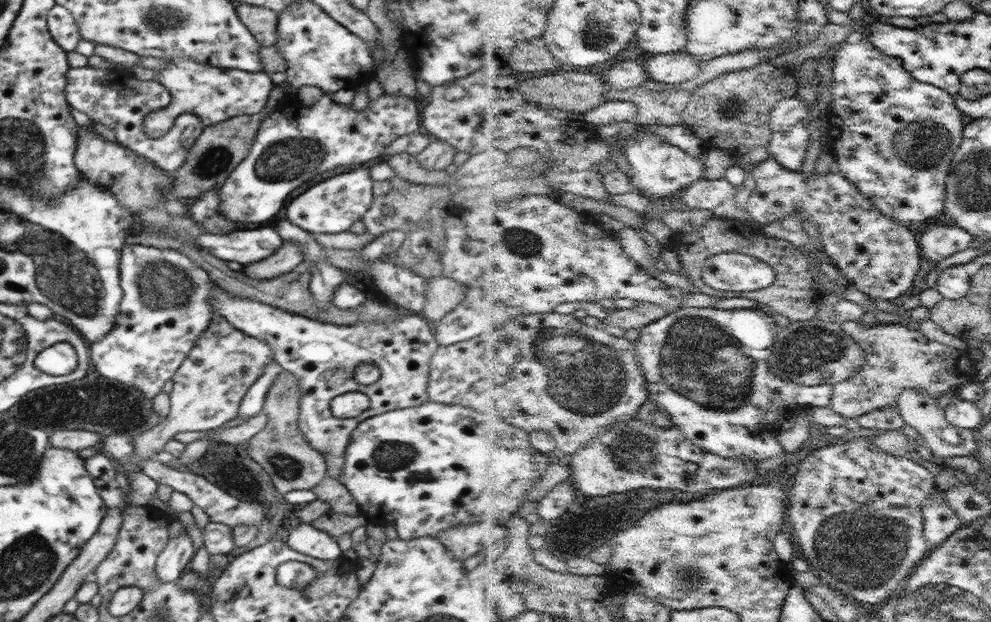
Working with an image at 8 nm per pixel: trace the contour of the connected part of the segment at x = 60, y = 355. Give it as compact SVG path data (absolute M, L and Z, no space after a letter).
M56 343L39 352L33 363L46 374L64 376L77 367L77 352L70 343Z

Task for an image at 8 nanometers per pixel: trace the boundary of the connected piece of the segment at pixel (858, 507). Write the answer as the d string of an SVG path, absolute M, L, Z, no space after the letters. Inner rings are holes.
M860 437L859 439L845 440L840 444L814 451L811 453L810 458L804 459L797 474L798 476L795 478L797 481L790 492L788 519L793 523L800 547L804 550L803 555L807 558L811 570L825 584L845 596L851 597L859 605L863 603L884 604L884 600L891 600L895 595L899 594L918 567L918 564L927 558L929 552L929 540L925 532L926 517L924 507L938 489L932 472L926 468L926 465L922 465L920 462L912 460L912 458L902 458L902 456L894 456L894 454L888 454L888 452L880 450L876 444L872 444L869 437Z

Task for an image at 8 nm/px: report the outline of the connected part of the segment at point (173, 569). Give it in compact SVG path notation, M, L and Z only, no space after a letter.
M185 527L184 535L170 539L159 554L155 564L155 576L160 581L175 584L176 580L189 569L195 551Z

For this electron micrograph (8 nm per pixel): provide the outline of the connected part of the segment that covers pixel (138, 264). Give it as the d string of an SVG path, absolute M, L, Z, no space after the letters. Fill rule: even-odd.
M125 244L120 253L119 285L124 293L120 311L112 330L91 344L90 358L102 376L136 387L152 400L217 316L210 300L215 282L178 249Z

